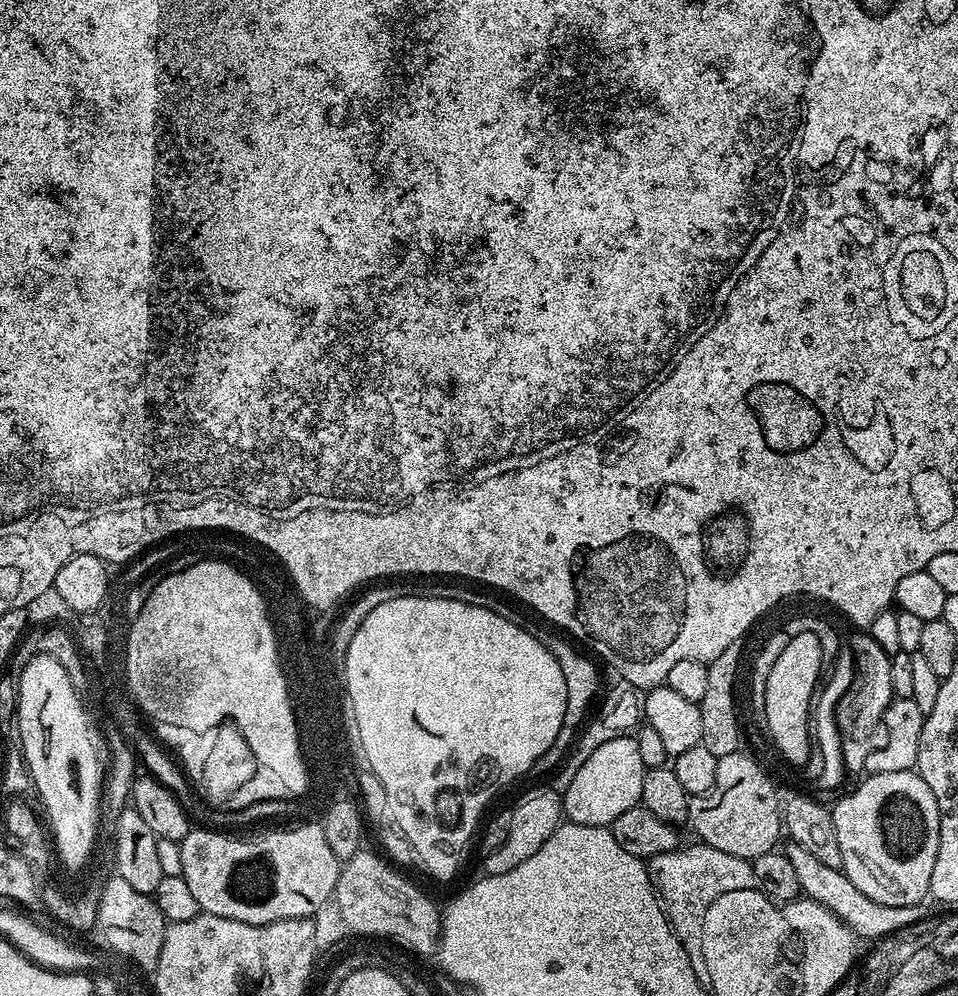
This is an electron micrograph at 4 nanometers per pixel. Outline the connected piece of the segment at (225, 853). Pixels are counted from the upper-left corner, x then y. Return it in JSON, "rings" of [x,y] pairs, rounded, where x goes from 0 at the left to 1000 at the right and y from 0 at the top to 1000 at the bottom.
{"rings":[[[333,826],[313,827],[310,831],[296,831],[293,835],[280,835],[277,839],[268,841],[267,855],[255,843],[245,843],[244,840],[233,839],[230,835],[205,835],[205,833],[197,833],[197,835],[192,838],[191,843],[187,844],[187,849],[188,856],[190,857],[190,880],[194,886],[194,890],[198,890],[198,894],[203,898],[203,903],[207,905],[210,917],[219,920],[231,920],[234,923],[244,923],[253,927],[280,928],[288,927],[291,924],[311,924],[317,921],[326,922],[334,911],[348,903],[351,895],[351,887],[355,881],[357,870],[356,864],[351,862],[349,853],[344,853],[344,849],[340,849],[338,833]]]}

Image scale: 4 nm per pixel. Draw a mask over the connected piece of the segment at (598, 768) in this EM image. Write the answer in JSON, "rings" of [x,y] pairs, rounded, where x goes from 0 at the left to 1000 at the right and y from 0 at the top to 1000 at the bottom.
{"rings":[[[663,738],[628,745],[628,749],[624,749],[624,753],[620,753],[620,757],[616,757],[603,772],[603,778],[595,785],[595,793],[587,797],[589,819],[598,827],[621,831],[638,829],[645,817],[653,817],[653,813],[668,807],[673,774]]]}

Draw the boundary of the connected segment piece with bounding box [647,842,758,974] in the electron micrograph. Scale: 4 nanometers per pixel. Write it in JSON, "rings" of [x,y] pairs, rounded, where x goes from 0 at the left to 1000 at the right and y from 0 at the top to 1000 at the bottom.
{"rings":[[[725,845],[717,851],[711,849],[703,855],[687,857],[675,864],[676,881],[685,899],[689,901],[693,919],[701,927],[704,938],[712,946],[716,958],[720,962],[720,970],[729,978],[737,976],[737,963],[733,958],[734,922],[737,914],[751,899],[764,894],[789,892],[791,885],[784,866],[775,861],[766,861],[766,857],[754,857],[754,853],[745,853],[734,845]]]}

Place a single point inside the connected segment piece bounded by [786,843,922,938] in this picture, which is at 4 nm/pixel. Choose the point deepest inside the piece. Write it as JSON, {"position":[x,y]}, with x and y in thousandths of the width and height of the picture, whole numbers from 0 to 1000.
{"position":[867,891]}

